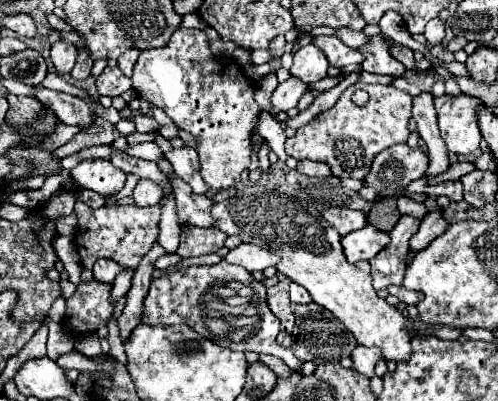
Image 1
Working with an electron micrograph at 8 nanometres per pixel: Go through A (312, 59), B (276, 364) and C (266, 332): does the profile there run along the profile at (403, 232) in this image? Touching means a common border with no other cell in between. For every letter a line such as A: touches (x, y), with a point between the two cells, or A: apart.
A: apart
B: apart
C: apart

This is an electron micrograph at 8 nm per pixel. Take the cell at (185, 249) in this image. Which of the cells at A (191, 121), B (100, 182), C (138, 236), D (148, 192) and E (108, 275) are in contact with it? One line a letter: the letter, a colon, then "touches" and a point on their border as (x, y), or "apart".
A: apart
B: apart
C: apart
D: apart
E: apart

